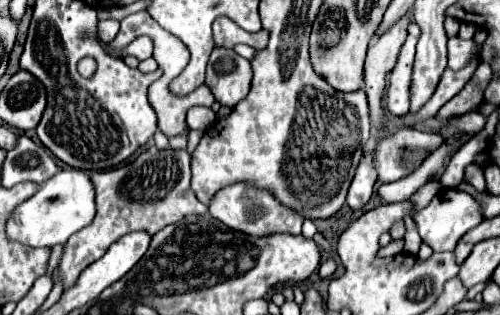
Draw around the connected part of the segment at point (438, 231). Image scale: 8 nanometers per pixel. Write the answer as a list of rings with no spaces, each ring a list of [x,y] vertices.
[[[440,189],[438,195],[430,201],[430,205],[420,209],[414,215],[414,221],[416,221],[417,230],[420,231],[422,241],[428,243],[432,247],[432,251],[454,251],[458,237],[462,237],[466,231],[470,231],[478,223],[482,223],[482,215],[480,215],[478,203],[466,191]]]

